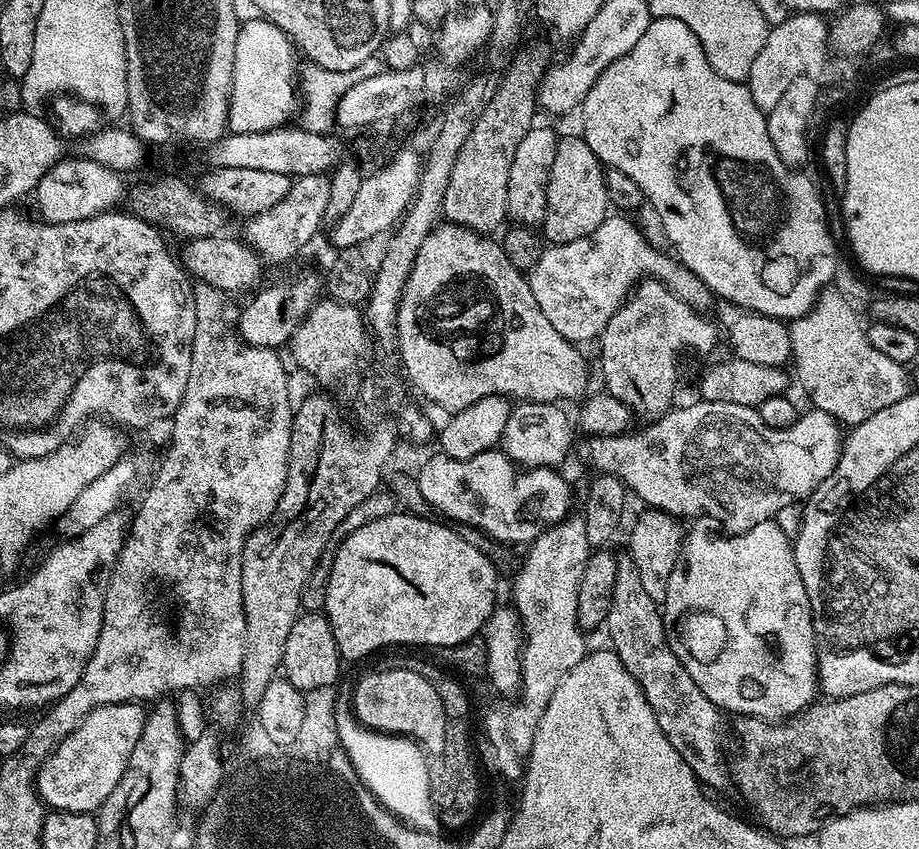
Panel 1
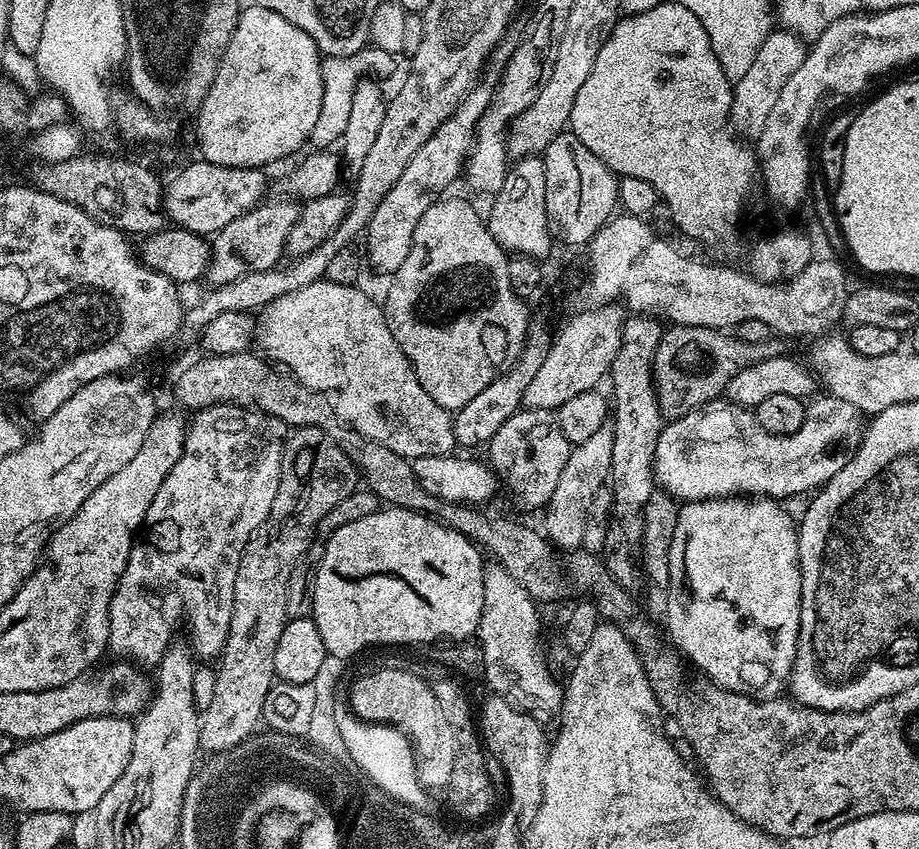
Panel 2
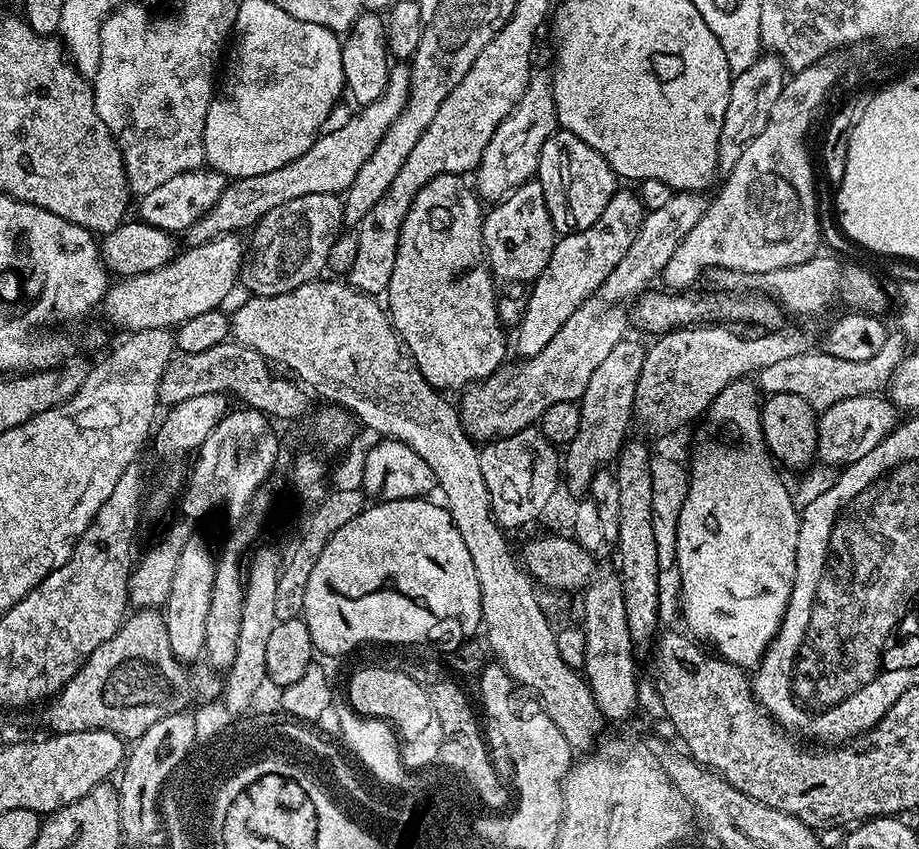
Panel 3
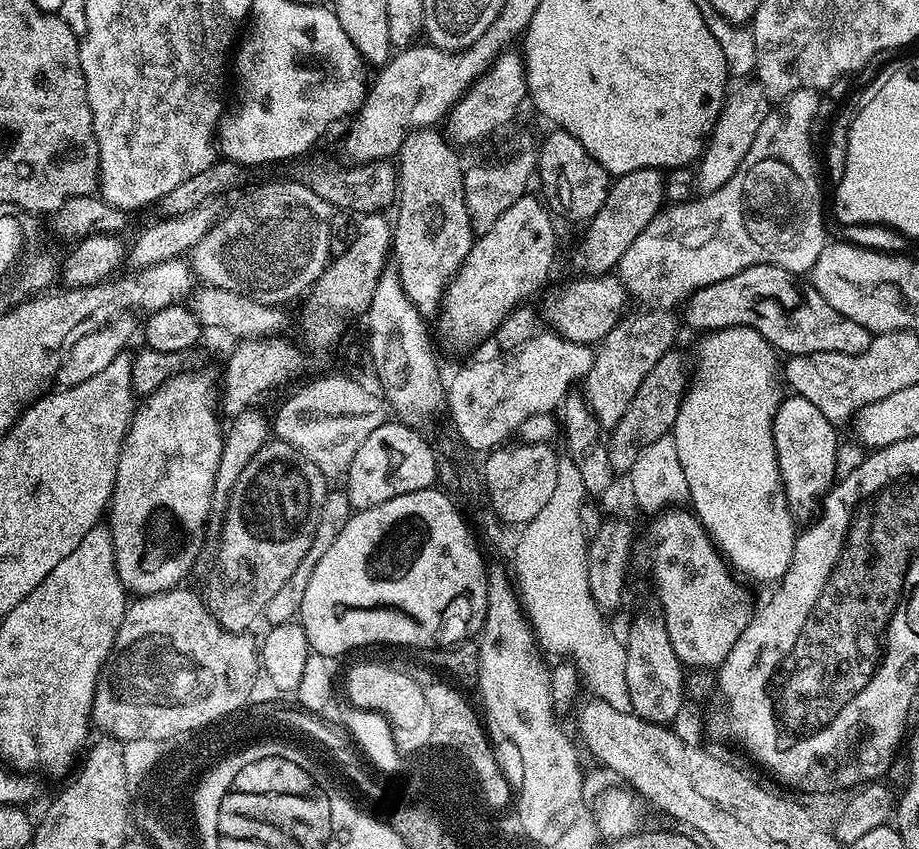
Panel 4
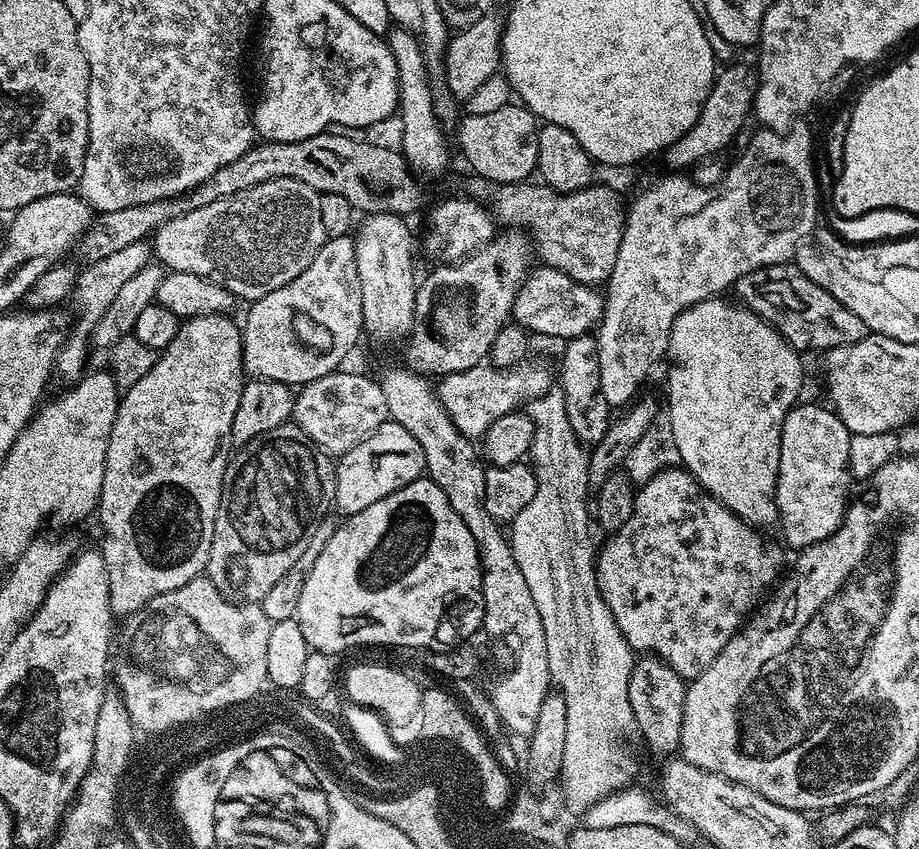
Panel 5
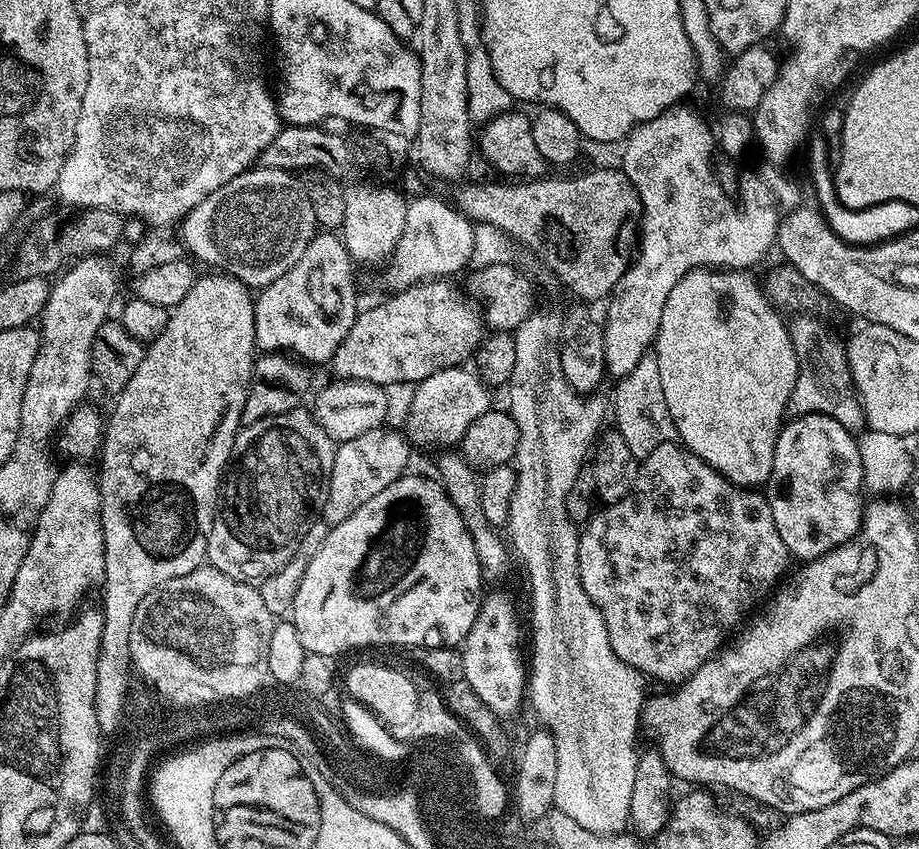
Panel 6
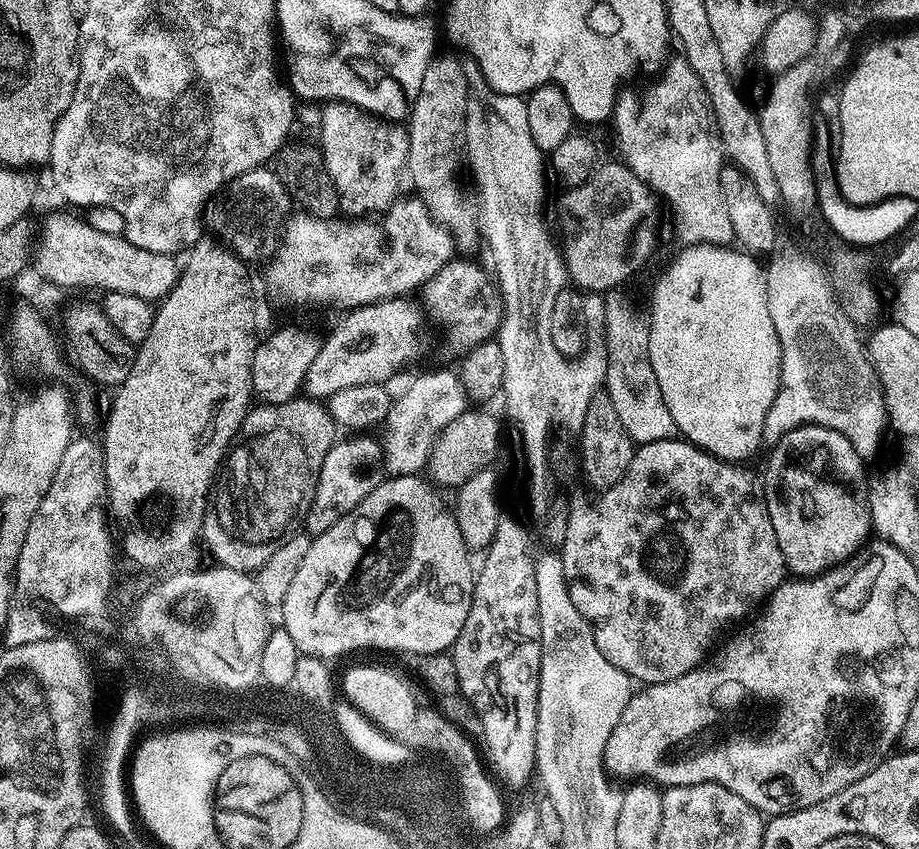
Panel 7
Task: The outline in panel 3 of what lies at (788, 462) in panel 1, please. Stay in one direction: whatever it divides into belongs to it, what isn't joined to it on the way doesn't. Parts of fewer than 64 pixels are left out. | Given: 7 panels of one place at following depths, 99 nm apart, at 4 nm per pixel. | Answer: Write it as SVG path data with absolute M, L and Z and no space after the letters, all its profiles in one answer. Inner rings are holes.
M883 395L842 398L842 402L834 402L834 406L819 413L816 425L816 455L823 463L835 466L847 466L858 462L858 458L866 458L866 454L870 454L870 450L874 450L878 442L885 440L901 420L901 409Z

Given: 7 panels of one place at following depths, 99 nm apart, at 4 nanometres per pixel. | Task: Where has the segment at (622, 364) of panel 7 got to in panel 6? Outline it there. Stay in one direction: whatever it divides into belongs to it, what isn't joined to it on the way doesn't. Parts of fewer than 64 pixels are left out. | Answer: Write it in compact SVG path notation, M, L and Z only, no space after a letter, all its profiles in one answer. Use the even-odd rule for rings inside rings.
M655 355L644 356L630 370L630 374L619 377L616 388L616 424L615 431L626 438L630 454L643 458L658 446L671 444L677 439L674 418L670 418L670 406L666 406L666 394L662 394L662 377L658 375L658 362Z

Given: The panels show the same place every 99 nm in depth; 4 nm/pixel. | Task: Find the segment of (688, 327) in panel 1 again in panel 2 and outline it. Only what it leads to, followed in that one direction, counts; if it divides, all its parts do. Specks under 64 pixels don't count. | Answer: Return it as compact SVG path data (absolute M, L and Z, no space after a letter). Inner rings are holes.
M636 314L625 319L622 342L610 373L610 400L614 405L610 412L613 434L610 488L612 486L616 516L621 520L617 521L622 525L625 536L632 542L639 541L644 534L644 507L654 491L652 463L660 432L666 423L666 418L660 413L656 387L652 381L652 359L660 345L661 335L662 324L659 319L647 314Z

